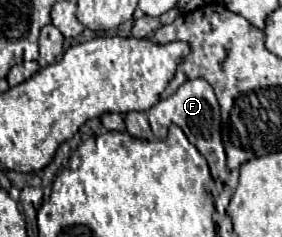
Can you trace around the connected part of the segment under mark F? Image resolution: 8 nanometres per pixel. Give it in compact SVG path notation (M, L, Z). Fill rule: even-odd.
M203 78L187 80L185 84L179 86L179 90L175 94L171 94L165 100L159 100L147 114L149 114L151 130L153 130L157 140L165 140L167 138L169 124L181 126L181 130L185 130L185 134L189 134L189 142L193 142L193 146L197 146L197 150L201 150L201 154L205 156L205 160L207 160L207 164L211 168L213 178L217 182L225 182L227 180L229 170L227 170L227 164L225 164L225 150L221 146L219 104L217 104L213 88Z

